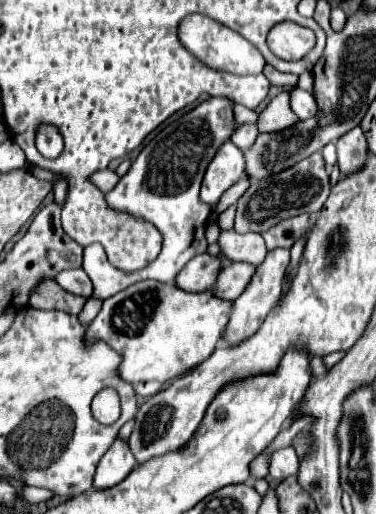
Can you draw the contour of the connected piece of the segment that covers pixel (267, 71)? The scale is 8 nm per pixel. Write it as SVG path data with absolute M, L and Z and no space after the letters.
M270 65L264 67L264 75L268 77L268 81L270 81L272 85L278 85L278 87L296 87L296 83L298 83L298 75L280 73L280 71L276 71L276 69L270 67Z

